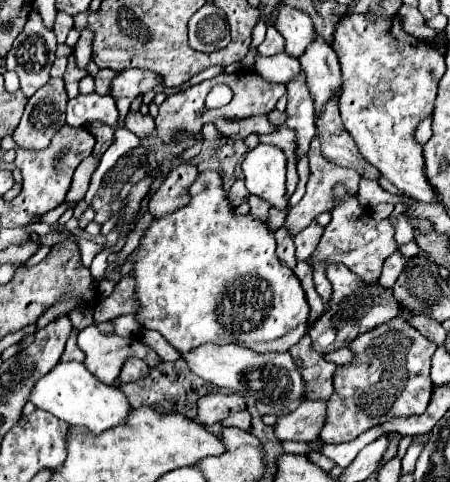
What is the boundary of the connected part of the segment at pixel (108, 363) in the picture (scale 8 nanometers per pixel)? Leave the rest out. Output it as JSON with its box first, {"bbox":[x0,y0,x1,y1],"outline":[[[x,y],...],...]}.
{"bbox":[78,325,160,385],"outline":[[[94,325],[78,333],[78,347],[86,355],[86,369],[106,385],[116,383],[120,367],[128,357],[138,357],[146,361],[148,367],[156,367],[160,363],[156,351],[146,347],[142,341],[134,337],[126,339],[118,335],[102,335]]]}

